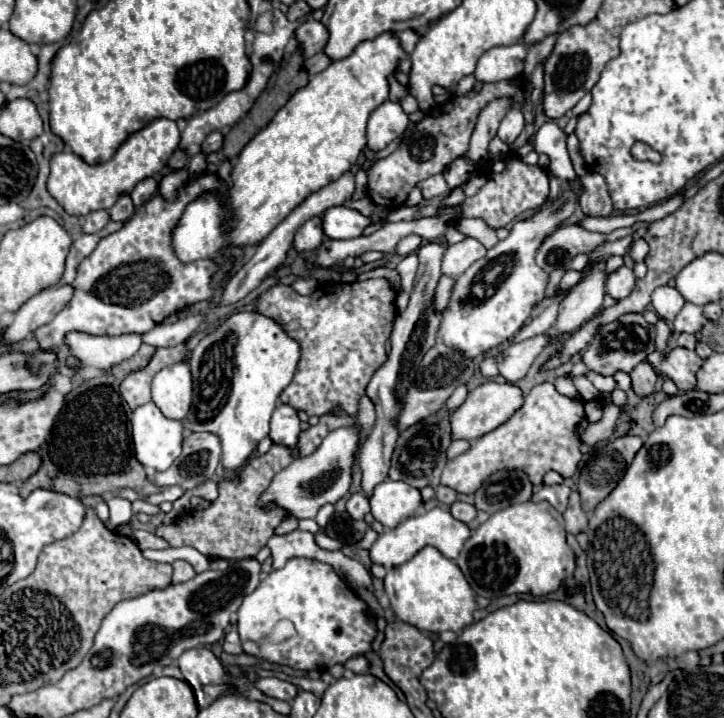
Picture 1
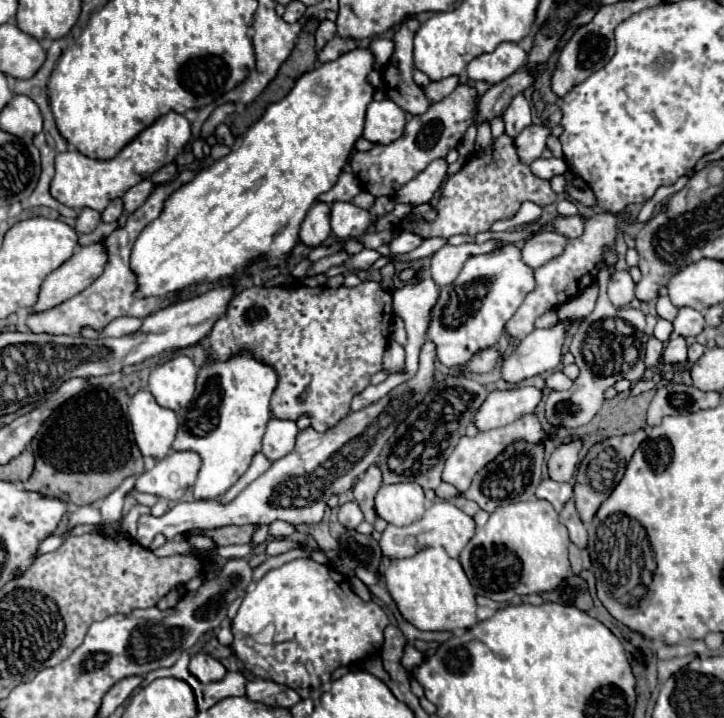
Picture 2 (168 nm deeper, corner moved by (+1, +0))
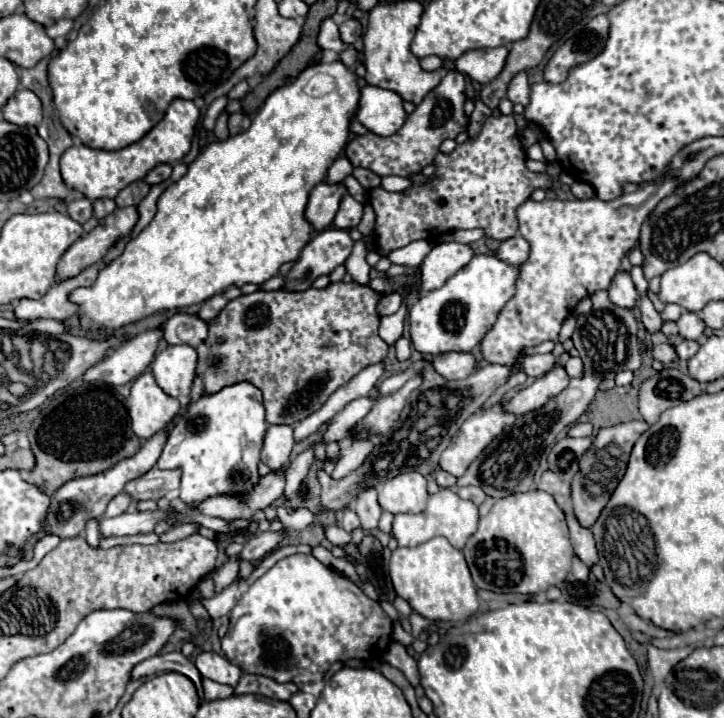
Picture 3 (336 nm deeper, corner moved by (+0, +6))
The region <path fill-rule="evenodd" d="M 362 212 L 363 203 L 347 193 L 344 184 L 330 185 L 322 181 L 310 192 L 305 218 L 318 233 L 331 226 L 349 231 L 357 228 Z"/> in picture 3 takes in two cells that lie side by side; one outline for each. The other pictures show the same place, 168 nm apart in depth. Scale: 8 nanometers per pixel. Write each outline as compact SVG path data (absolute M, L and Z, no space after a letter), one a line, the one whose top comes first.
M325 181L312 189L305 208L305 218L311 223L314 231L319 233L333 225L345 193L347 191L344 184L330 185Z
M345 193L332 226L346 231L351 230L351 228L357 228L356 226L362 219L362 212L363 203L358 202L351 194Z

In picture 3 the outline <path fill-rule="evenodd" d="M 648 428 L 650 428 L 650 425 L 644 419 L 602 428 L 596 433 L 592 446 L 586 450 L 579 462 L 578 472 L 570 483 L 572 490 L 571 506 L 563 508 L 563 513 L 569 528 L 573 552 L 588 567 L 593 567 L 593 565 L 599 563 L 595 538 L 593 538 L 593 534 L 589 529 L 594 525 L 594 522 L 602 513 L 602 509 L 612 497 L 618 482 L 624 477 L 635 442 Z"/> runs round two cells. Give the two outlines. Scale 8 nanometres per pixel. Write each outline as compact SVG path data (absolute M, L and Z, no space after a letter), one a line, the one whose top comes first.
M644 419L623 422L602 428L596 433L592 446L586 450L579 462L579 469L571 481L571 506L581 526L590 529L602 513L618 482L624 477L628 459L635 442L650 428Z
M569 505L563 508L563 513L569 528L570 541L575 555L579 556L588 567L598 565L599 554L591 530L580 525L580 522L578 522L578 519L574 515L572 506Z

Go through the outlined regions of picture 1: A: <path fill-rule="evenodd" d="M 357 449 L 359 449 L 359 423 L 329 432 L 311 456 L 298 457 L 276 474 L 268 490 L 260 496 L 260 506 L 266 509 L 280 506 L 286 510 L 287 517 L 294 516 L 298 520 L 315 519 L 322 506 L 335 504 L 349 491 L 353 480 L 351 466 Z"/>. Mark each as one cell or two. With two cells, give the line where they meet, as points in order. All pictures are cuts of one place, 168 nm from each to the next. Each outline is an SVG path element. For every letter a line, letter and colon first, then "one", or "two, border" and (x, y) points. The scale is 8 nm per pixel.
A: one

